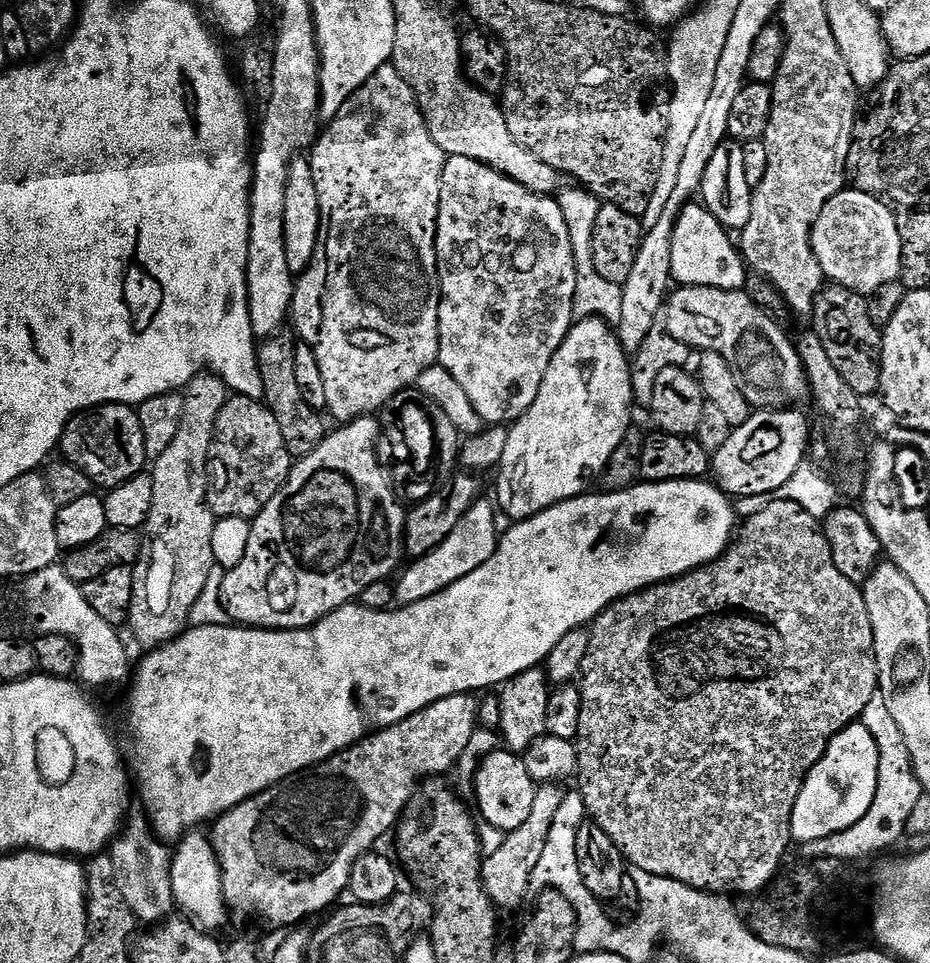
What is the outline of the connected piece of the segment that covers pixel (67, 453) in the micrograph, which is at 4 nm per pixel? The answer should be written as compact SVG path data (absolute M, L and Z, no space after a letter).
M102 404L87 412L74 416L64 427L64 437L59 442L59 451L64 451L63 459L78 466L93 482L93 485L111 490L130 478L141 475L149 463L146 442L142 434L140 413L126 404Z

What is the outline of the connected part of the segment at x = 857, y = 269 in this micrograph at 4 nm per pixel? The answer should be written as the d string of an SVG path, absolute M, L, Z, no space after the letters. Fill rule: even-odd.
M859 190L839 192L826 205L812 228L812 249L825 277L830 278L833 285L849 288L852 292L874 294L882 286L900 280L904 270L904 239L900 237L895 211L881 197L871 196Z

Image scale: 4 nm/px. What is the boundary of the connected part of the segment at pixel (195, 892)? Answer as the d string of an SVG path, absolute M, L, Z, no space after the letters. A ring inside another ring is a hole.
M193 830L183 837L175 845L172 857L172 898L177 905L185 908L187 915L195 923L205 930L216 930L227 922L230 917L230 909L224 902L224 891L222 890L222 874L220 873L220 859L216 857L216 849L212 847L212 841L207 835L203 836L203 831Z

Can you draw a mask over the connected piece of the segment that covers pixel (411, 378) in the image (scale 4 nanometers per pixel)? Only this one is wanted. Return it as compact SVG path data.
M389 62L383 64L375 74L370 77L363 86L354 94L350 94L350 98L342 106L342 110L338 115L331 117L327 121L326 127L321 131L320 135L316 137L316 143L310 149L310 163L312 166L312 173L316 179L318 186L318 200L322 209L323 219L326 221L326 227L322 232L322 246L317 248L316 256L312 259L311 266L302 273L299 279L296 280L296 293L292 299L292 310L290 313L291 319L296 319L296 328L300 331L299 339L303 343L316 349L316 357L318 358L318 370L322 370L322 382L326 385L326 402L328 407L326 409L327 415L334 419L340 420L336 422L347 422L350 420L357 420L360 416L367 416L369 414L379 413L379 408L383 404L387 405L393 400L396 395L402 391L411 389L413 385L419 381L420 376L427 368L433 367L440 358L440 271L438 270L438 254L436 253L436 227L438 226L438 214L440 213L440 199L442 198L442 174L444 173L445 162L444 151L438 146L438 142L434 142L434 138L430 134L428 124L424 120L424 111L420 109L418 98L414 94L414 90L406 82L406 78L402 78L402 74L398 74L395 64Z

